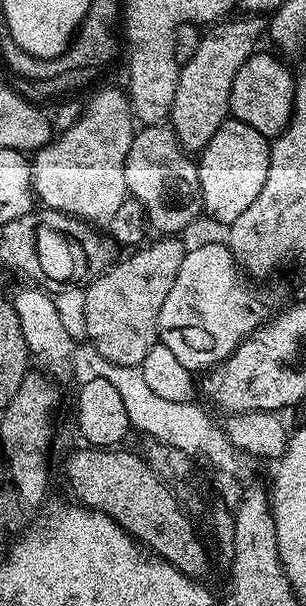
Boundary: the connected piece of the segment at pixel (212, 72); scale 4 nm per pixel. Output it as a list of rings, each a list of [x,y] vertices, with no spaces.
[[[242,16],[236,21],[221,22],[222,20],[220,20],[218,23],[212,24],[208,28],[212,29],[203,33],[201,47],[197,47],[197,55],[193,55],[193,59],[189,59],[189,63],[185,63],[180,68],[177,91],[173,95],[173,103],[171,104],[169,124],[175,130],[175,137],[184,150],[201,151],[209,143],[209,139],[213,139],[213,135],[217,135],[217,131],[224,121],[228,120],[231,112],[229,95],[233,91],[233,79],[237,79],[237,71],[241,71],[243,64],[257,52],[260,48],[259,40],[262,37],[264,40],[265,34],[268,32],[268,22],[262,16]]]

